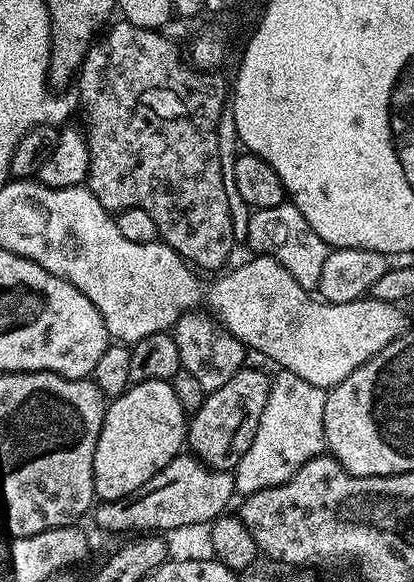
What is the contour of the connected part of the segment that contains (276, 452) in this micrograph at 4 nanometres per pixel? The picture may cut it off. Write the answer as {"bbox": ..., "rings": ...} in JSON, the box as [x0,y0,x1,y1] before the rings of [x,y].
{"bbox":[233,371,327,496],"rings":[[[280,371],[271,381],[269,390],[269,402],[265,402],[265,418],[257,422],[257,434],[253,434],[253,446],[245,450],[245,458],[233,470],[235,477],[235,491],[243,496],[251,496],[257,490],[266,488],[278,488],[305,462],[309,462],[315,456],[324,451],[325,441],[323,438],[323,415],[325,414],[325,402],[327,401],[327,392],[318,388],[313,382],[307,382],[305,378],[299,378],[292,372]]]}

